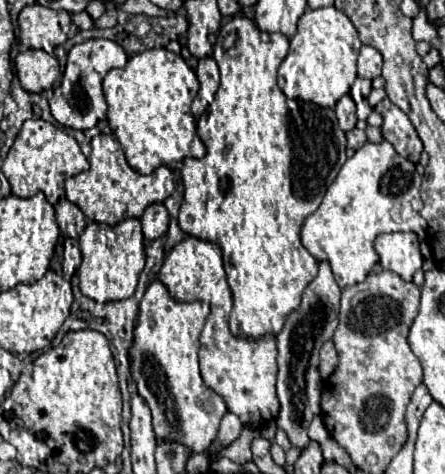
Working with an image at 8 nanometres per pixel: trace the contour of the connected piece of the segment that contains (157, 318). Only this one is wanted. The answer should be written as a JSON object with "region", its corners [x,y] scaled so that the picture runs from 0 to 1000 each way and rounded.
{"region":[[[348,591],[330,603],[312,641],[294,751],[294,785],[308,827],[326,840],[344,873],[353,924],[402,928],[434,954],[456,954],[488,920],[497,882],[510,873],[506,844],[488,835],[447,789],[447,709],[470,667],[461,637],[393,637],[375,608]]]}

